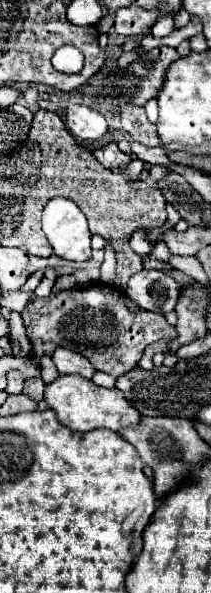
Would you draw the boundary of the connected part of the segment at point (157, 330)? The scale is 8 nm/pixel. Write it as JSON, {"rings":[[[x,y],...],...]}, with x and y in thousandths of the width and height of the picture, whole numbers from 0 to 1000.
{"rings":[[[441,481],[422,487],[289,491],[251,501],[156,504],[100,528],[137,572],[156,578],[156,602],[185,609],[204,595],[251,595],[261,585],[308,582],[403,599],[460,626],[498,626],[564,636],[649,619],[678,602],[678,589],[754,572],[829,572],[829,551],[810,551],[773,531],[716,524],[621,528],[555,491],[517,481]]]}

